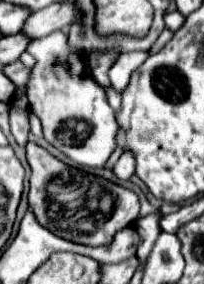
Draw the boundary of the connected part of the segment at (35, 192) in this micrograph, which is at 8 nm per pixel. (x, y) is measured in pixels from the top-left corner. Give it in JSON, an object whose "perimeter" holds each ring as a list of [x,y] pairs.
{"perimeter":[[[32,141],[26,145],[26,155],[32,167],[28,193],[30,207],[38,223],[42,223],[54,235],[74,243],[98,247],[108,245],[118,231],[130,227],[138,219],[140,201],[132,189],[70,167]]]}

